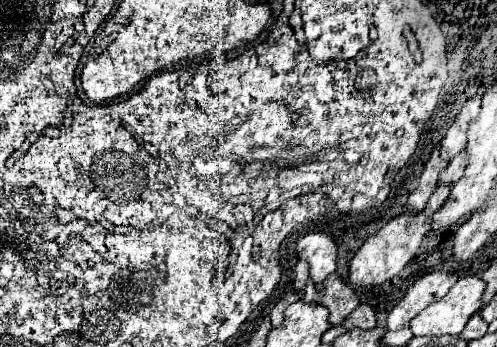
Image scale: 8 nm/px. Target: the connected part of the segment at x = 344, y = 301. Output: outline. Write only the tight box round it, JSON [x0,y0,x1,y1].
[302,272,360,326]

